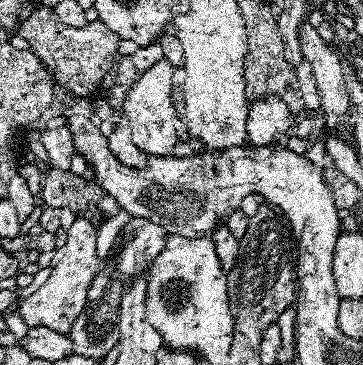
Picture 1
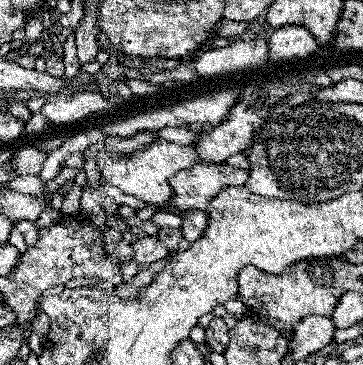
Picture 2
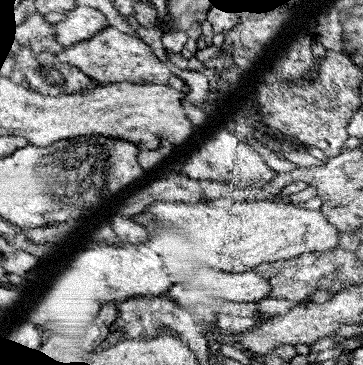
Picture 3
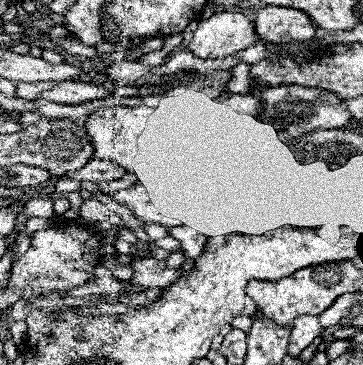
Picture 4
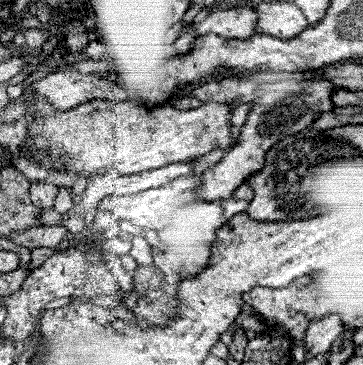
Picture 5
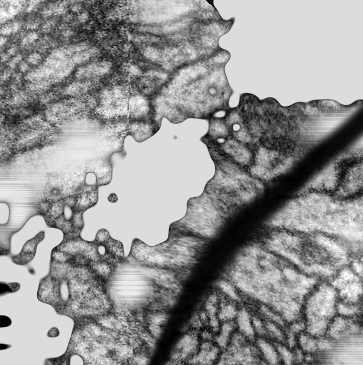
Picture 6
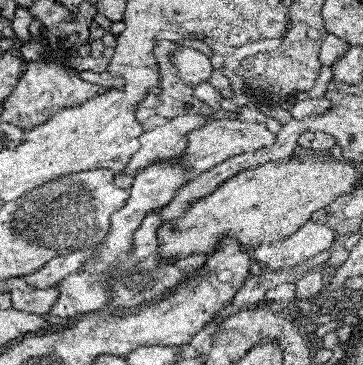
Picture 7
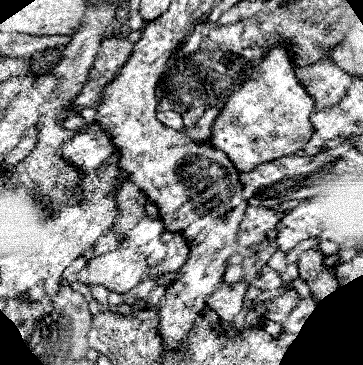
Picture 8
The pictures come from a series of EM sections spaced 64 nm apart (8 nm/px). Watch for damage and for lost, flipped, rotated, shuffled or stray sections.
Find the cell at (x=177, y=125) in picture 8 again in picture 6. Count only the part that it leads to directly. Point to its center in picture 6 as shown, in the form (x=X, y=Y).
(x=216, y=129)

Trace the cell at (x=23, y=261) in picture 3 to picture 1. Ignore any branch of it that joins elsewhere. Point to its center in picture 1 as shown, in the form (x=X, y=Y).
(x=270, y=345)

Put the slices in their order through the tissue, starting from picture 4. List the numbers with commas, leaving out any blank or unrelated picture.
4, 2, 5, 7, 3, 6, 1, 8

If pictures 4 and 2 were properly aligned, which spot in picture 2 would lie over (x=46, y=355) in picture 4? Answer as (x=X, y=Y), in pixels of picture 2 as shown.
(x=62, y=346)

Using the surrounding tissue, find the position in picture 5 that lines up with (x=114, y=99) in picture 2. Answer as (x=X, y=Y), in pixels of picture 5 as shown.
(x=117, y=84)

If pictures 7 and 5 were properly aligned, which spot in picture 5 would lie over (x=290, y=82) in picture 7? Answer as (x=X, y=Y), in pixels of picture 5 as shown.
(x=62, y=264)

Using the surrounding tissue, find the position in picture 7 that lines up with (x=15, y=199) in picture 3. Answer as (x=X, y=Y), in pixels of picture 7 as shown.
(x=17, y=252)

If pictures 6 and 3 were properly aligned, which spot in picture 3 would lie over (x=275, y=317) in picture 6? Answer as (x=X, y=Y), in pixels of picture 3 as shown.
(x=132, y=31)

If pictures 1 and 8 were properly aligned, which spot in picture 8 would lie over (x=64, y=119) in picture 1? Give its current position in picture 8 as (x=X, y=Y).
(x=198, y=307)

